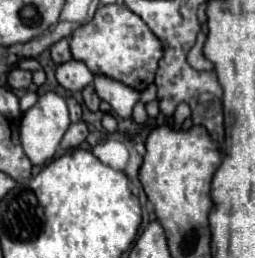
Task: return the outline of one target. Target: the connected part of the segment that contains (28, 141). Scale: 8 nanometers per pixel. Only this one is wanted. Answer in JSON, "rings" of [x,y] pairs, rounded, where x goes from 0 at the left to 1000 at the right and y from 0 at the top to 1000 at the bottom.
{"rings":[[[180,357],[149,395],[94,434],[78,481],[78,550],[125,636],[188,628],[275,488],[259,388],[220,357]]]}

